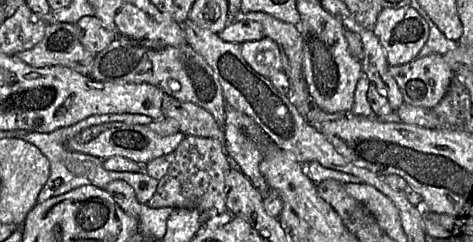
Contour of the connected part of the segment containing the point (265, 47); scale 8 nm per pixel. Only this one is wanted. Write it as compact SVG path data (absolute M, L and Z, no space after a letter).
M270 38L246 41L240 45L243 57L259 74L269 78L273 73L282 70L279 47Z

